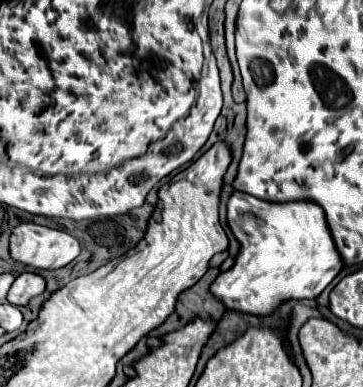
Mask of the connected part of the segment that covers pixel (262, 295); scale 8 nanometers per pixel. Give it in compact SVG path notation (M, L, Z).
M234 191L228 199L228 227L238 239L240 251L238 251L234 267L220 273L208 289L228 311L268 317L288 299L294 299L294 301L316 299L342 269L342 259L334 247L330 229L326 227L324 211L312 201L270 203L246 193Z

